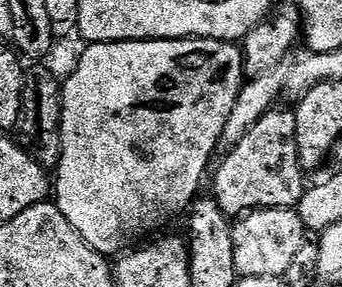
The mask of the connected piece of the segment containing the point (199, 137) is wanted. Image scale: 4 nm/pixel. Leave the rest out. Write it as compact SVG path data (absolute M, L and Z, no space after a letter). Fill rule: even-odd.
M202 39L105 41L86 48L71 78L61 85L63 150L59 178L53 181L53 197L81 239L93 251L111 259L142 242L146 233L196 200L203 172L220 146L219 136L245 81L243 51L230 41Z

